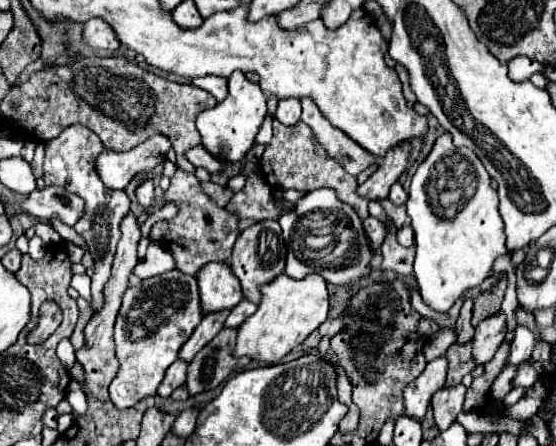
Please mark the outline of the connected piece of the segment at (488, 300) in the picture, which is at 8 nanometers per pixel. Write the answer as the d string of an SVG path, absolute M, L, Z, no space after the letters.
M501 278L491 290L473 298L473 318L471 318L473 326L477 326L481 320L485 320L485 318L489 318L501 310L505 286L507 286L507 278Z

